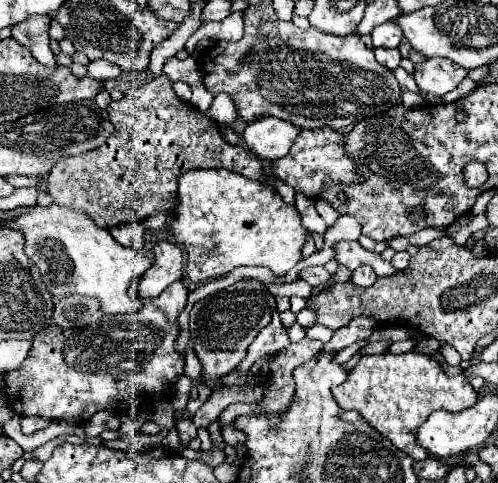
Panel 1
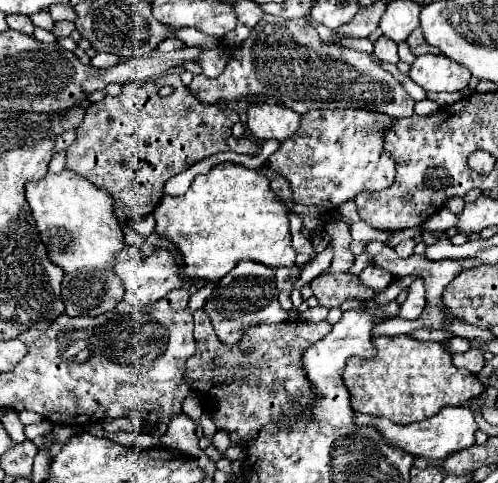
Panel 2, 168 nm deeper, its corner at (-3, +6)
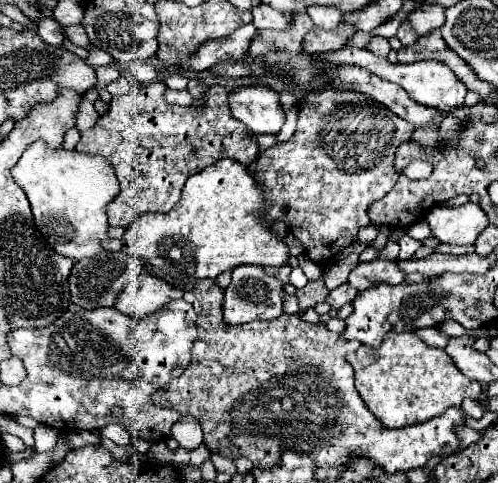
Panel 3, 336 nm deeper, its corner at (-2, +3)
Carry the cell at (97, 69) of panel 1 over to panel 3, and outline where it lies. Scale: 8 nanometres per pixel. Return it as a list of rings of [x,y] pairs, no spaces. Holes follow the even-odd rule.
[[[89,45],[87,49],[89,49],[87,61],[89,61],[91,67],[97,67],[97,65],[109,65],[109,63],[113,61],[113,57],[109,57],[109,53],[105,53],[105,51],[101,51],[101,49],[93,47],[93,45]]]

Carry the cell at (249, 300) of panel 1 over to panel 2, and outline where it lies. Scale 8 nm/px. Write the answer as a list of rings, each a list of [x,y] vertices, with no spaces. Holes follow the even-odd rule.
[[[250,260],[238,262],[234,270],[230,270],[222,280],[216,282],[212,296],[204,304],[204,312],[212,320],[216,336],[222,344],[226,346],[238,344],[244,330],[250,326],[272,324],[272,322],[276,324],[288,318],[288,312],[282,310],[278,304],[278,288],[274,282],[276,280],[274,280],[272,268],[258,262],[250,262]]]

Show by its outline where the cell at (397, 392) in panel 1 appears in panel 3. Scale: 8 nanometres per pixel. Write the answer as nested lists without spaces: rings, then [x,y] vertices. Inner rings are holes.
[[[389,333],[381,347],[373,349],[367,345],[361,345],[355,353],[347,355],[347,361],[355,369],[355,387],[369,407],[373,415],[387,427],[405,427],[413,423],[423,423],[431,417],[443,415],[449,407],[459,407],[463,399],[477,399],[481,393],[481,383],[469,381],[463,377],[463,373],[453,365],[451,357],[443,349],[433,349],[427,343],[423,343],[415,333]]]

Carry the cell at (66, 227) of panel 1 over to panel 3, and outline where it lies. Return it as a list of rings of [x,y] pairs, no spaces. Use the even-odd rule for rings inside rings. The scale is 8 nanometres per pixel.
[[[35,141],[11,173],[31,203],[35,225],[57,253],[79,261],[101,251],[101,241],[107,239],[109,229],[105,205],[119,193],[119,181],[105,157],[85,155],[77,149],[67,151],[65,147],[49,149],[45,141]]]

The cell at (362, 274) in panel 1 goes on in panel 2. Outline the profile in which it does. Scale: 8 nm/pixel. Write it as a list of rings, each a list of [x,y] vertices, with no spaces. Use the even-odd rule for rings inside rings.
[[[370,264],[370,266],[366,266],[366,268],[360,272],[360,280],[362,280],[366,286],[372,286],[376,292],[380,292],[380,290],[384,290],[384,288],[394,280],[394,276],[392,276],[390,272],[386,272],[386,270]]]

